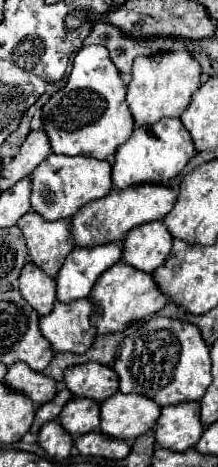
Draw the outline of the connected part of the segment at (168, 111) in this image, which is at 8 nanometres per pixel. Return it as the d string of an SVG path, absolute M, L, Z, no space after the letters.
M185 51L167 53L159 59L137 57L133 65L133 79L127 85L127 105L137 127L153 125L163 117L181 117L187 109L191 95L201 85L201 67Z

